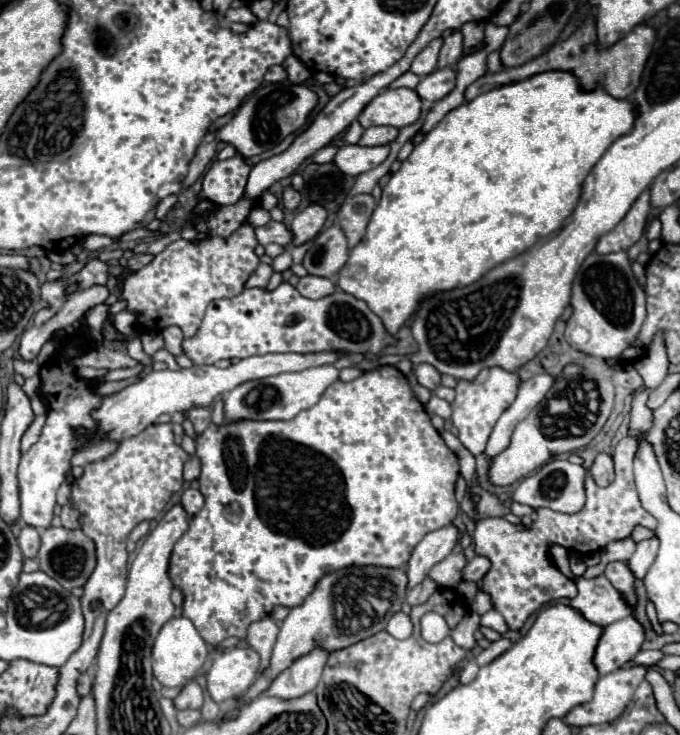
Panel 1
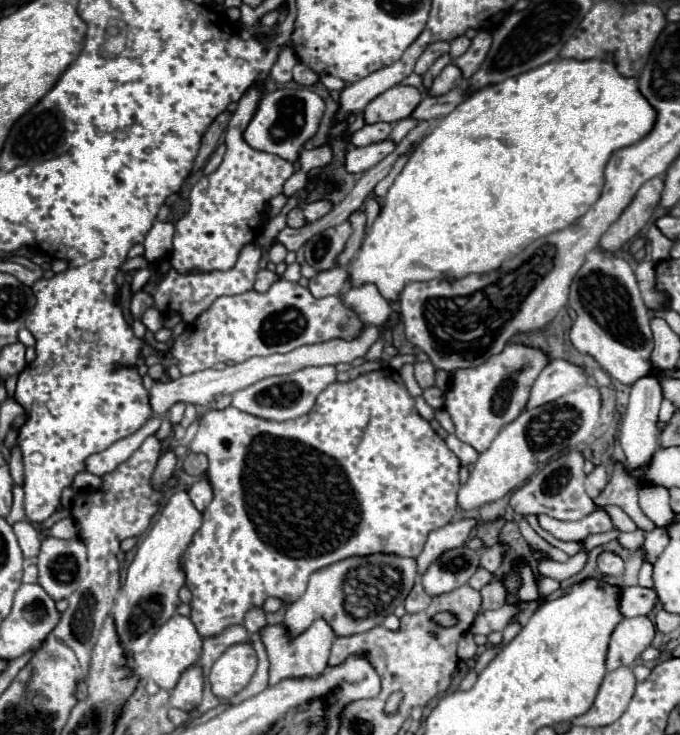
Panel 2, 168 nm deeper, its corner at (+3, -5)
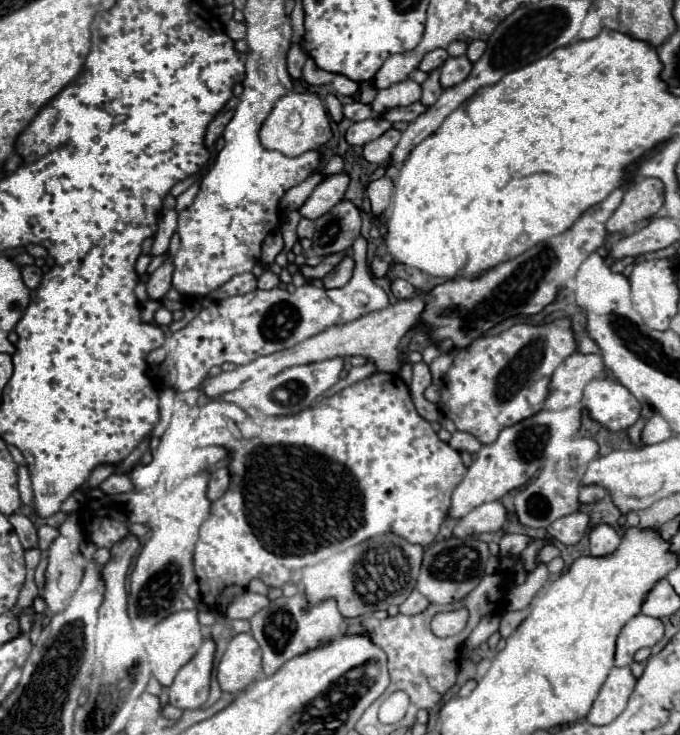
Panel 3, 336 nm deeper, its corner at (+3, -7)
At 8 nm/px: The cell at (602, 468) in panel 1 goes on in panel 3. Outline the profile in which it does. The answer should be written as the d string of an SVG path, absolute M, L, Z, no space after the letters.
M597 485L581 487L581 491L579 491L579 503L597 503L603 497L605 497L605 489L597 487Z

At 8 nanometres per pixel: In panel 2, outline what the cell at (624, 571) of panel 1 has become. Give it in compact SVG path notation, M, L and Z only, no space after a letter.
M601 553L599 555L599 571L609 575L609 577L619 577L623 573L625 565L623 559L615 553Z

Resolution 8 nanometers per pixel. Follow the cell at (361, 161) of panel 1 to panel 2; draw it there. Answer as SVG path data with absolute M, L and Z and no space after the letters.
M391 139L381 141L381 143L373 143L367 147L349 147L347 155L345 155L345 169L349 173L363 173L371 167L375 167L379 161L383 161L389 153L393 153L395 143Z

